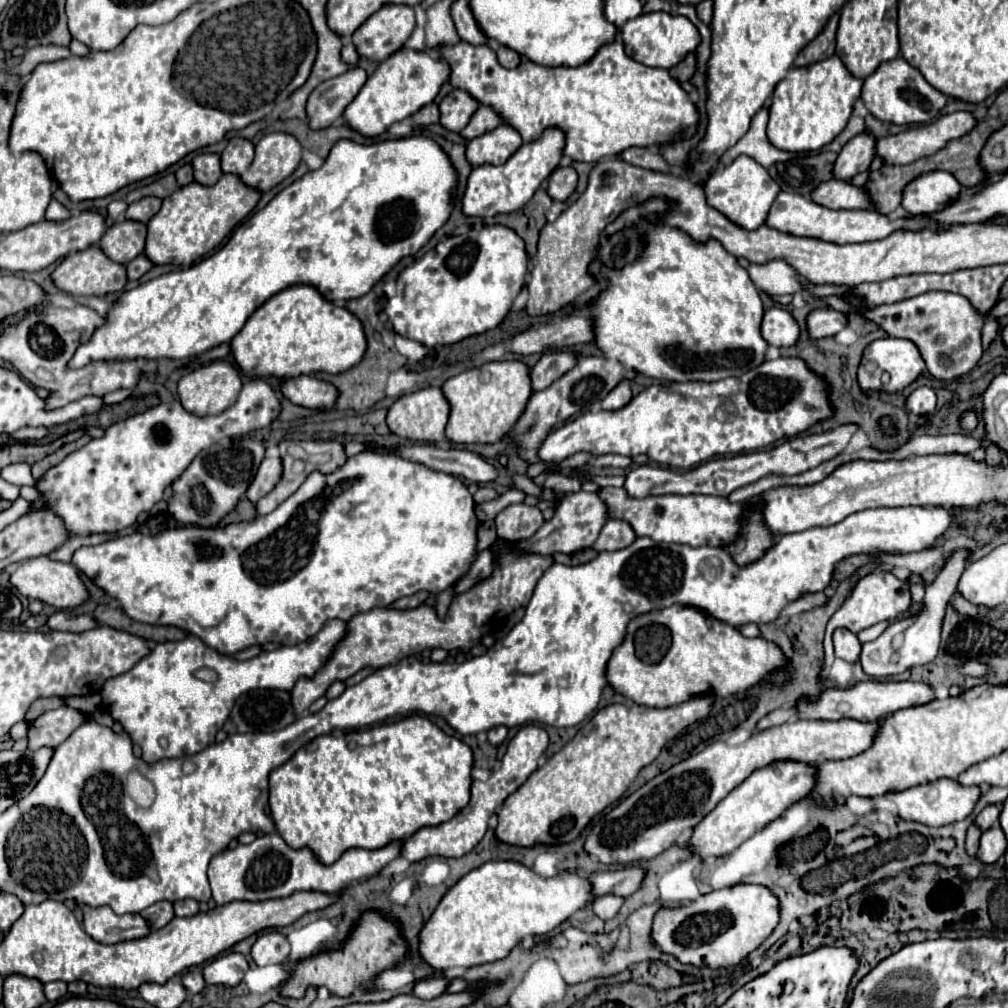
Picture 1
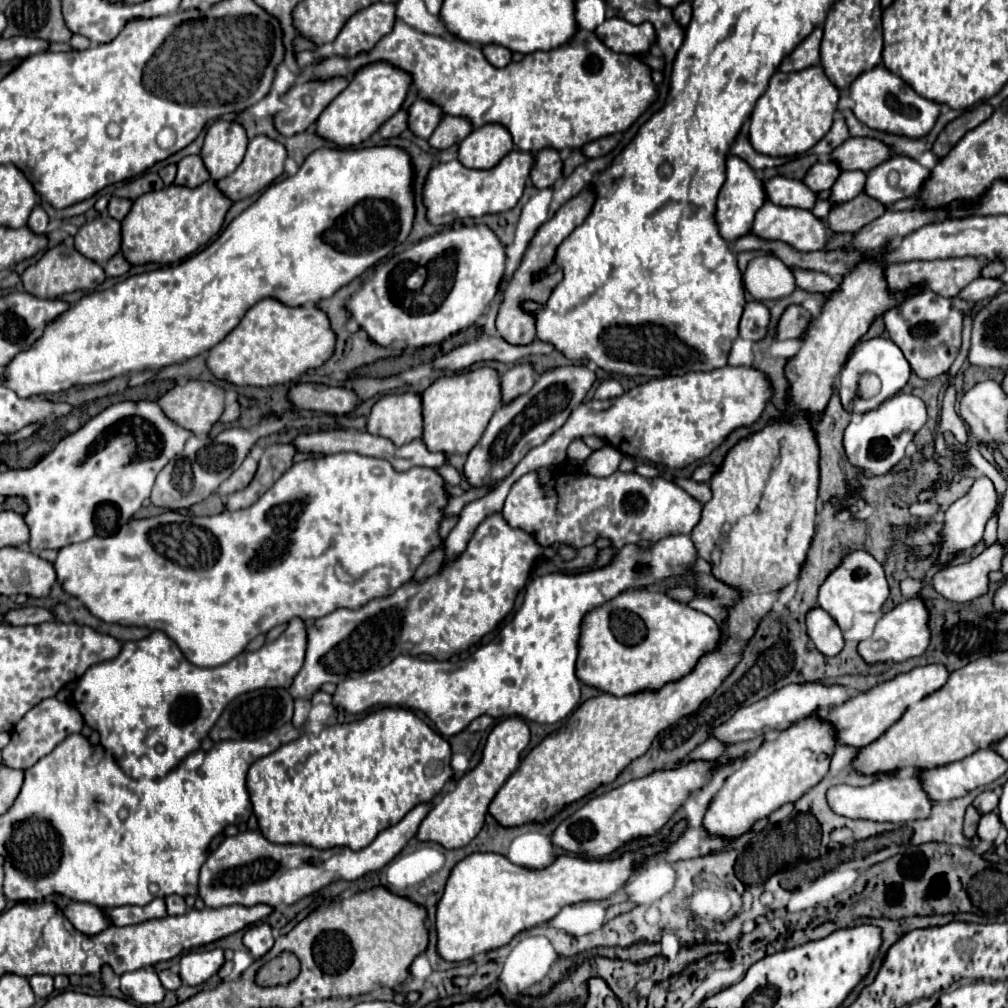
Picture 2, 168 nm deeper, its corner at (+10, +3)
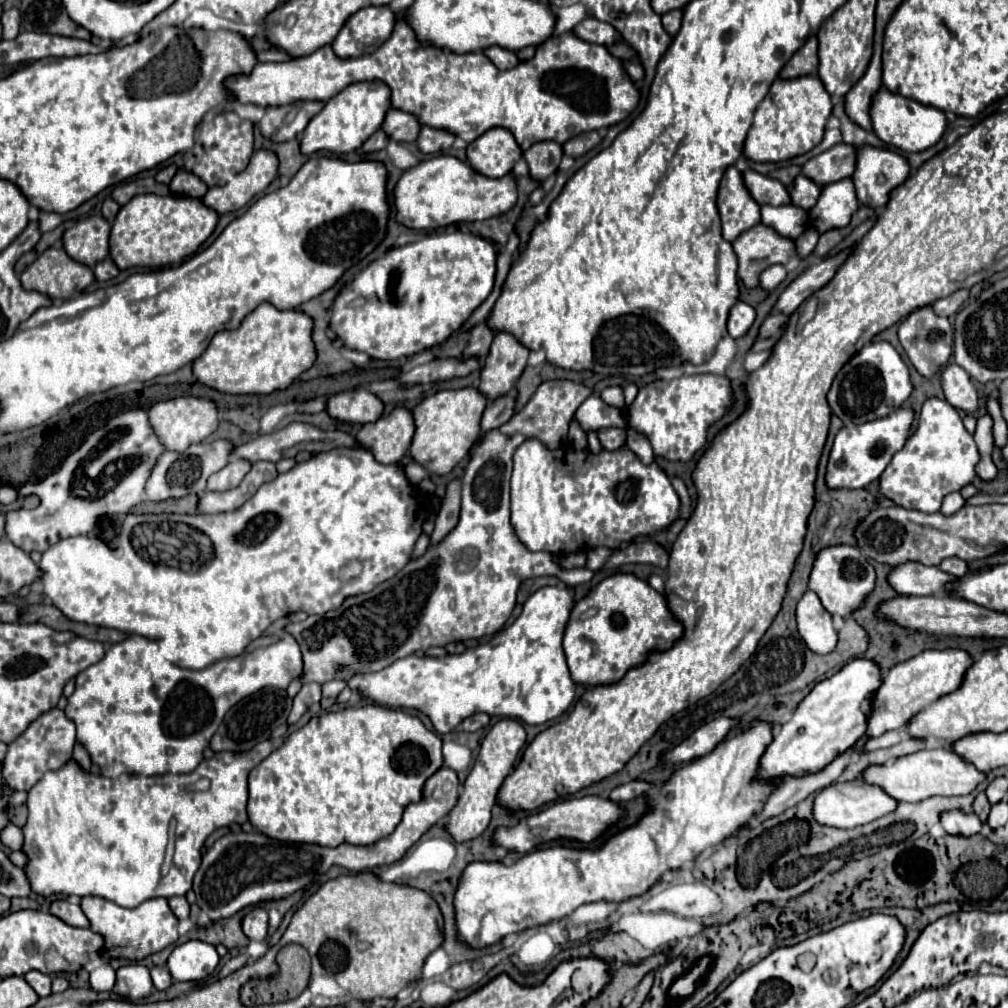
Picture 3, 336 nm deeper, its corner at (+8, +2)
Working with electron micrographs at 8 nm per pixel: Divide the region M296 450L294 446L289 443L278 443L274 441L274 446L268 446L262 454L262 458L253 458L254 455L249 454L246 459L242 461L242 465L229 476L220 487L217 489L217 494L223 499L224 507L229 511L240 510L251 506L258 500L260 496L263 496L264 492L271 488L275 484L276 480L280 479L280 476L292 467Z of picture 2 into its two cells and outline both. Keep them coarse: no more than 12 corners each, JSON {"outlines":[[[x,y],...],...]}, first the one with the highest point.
{"outlines":[[[274,441],[258,456],[250,484],[224,497],[225,509],[254,504],[292,467],[291,443]],[[246,456],[242,465],[220,484],[217,494],[246,488],[258,468],[258,458]]]}

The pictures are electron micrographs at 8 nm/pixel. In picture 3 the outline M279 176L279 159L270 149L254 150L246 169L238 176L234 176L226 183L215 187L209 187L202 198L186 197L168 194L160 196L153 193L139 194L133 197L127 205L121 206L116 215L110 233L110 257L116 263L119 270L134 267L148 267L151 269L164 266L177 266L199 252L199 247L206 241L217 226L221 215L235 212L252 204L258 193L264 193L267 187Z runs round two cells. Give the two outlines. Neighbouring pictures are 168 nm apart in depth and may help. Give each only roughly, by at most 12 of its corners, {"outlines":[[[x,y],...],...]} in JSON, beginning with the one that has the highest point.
{"outlines":[[[270,149],[246,169],[209,187],[202,201],[221,215],[252,204],[279,176]],[[139,194],[110,233],[119,270],[177,266],[220,213],[201,198]]]}

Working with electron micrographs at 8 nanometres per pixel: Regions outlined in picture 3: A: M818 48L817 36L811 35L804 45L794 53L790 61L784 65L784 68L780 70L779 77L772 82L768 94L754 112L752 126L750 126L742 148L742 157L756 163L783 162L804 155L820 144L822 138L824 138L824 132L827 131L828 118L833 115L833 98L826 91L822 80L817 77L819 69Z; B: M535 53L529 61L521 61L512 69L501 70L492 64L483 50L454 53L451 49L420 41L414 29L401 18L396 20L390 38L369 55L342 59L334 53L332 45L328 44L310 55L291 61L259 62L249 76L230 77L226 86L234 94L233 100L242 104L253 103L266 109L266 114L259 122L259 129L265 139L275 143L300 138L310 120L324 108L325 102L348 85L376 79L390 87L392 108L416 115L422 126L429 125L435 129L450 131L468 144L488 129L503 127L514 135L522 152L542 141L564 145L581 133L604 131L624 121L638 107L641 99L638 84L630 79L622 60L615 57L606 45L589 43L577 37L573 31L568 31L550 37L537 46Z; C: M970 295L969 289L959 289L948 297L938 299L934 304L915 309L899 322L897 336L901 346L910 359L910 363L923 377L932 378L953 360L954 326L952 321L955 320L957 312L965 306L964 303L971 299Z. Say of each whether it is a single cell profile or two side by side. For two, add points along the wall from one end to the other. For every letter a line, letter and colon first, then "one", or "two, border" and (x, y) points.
A: two, border (816, 75), (804, 74), (794, 78), (779, 77)
B: two, border (324, 102), (316, 99), (293, 100), (286, 104), (268, 105), (265, 108)
C: two, border (932, 304), (932, 308), (938, 314), (947, 316), (951, 321)

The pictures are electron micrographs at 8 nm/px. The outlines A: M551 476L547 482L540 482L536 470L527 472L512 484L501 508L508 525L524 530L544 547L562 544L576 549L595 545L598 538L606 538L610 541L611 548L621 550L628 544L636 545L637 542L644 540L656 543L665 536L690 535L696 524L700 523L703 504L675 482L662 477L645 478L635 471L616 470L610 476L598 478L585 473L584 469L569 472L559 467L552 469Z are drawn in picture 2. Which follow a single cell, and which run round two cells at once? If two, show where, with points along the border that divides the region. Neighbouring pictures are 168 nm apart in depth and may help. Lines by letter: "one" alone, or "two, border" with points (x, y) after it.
A: one

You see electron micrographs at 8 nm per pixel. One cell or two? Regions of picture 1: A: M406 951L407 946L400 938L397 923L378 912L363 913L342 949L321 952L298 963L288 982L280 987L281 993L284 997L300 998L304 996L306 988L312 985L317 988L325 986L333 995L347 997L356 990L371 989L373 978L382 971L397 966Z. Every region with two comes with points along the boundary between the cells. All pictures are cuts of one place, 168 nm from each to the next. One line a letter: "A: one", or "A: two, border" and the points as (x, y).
A: one

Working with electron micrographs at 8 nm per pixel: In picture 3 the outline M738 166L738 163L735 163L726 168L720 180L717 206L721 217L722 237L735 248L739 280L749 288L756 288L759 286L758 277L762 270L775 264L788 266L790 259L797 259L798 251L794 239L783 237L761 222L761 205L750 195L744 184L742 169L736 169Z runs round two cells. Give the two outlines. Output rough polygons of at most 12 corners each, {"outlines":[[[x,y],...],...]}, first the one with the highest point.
{"outlines":[[[738,163],[720,180],[722,237],[735,242],[761,222],[761,205]],[[764,222],[731,243],[739,280],[759,286],[766,267],[788,266],[798,255],[794,239]]]}

